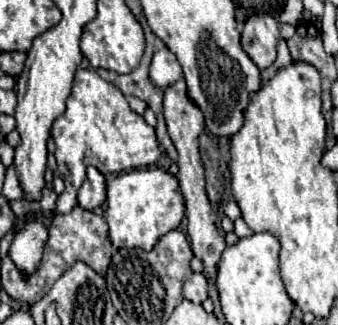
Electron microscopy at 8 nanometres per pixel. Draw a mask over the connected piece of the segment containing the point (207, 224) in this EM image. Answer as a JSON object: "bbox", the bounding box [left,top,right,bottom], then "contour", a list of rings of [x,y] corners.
{"bbox":[164,80,226,280],"contour":[[[178,80],[176,84],[164,90],[164,118],[166,118],[168,134],[178,150],[178,166],[180,166],[178,180],[180,180],[182,194],[186,198],[186,218],[188,218],[188,236],[190,236],[192,252],[204,264],[202,274],[208,280],[216,280],[218,262],[222,252],[226,250],[226,242],[224,242],[224,232],[220,232],[216,226],[218,214],[212,210],[210,200],[206,196],[204,166],[202,166],[200,148],[198,148],[198,136],[204,130],[204,114],[200,112],[200,108],[196,108],[196,104],[192,104],[192,100],[188,100],[188,90],[184,80]]]}

